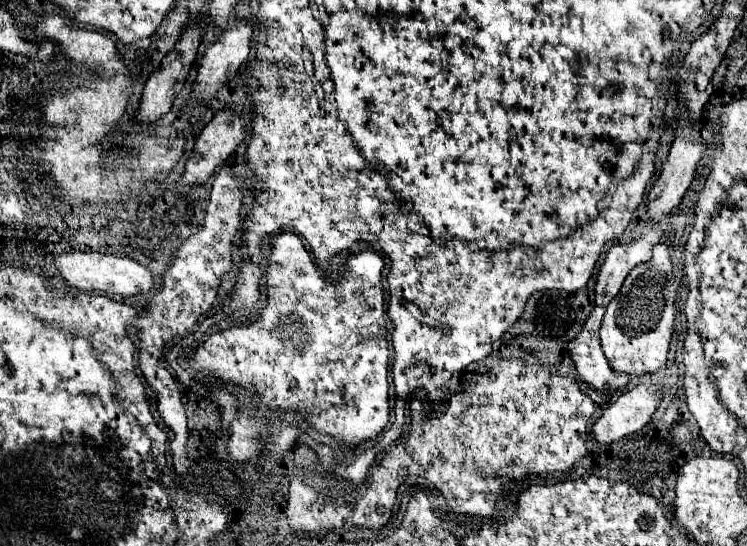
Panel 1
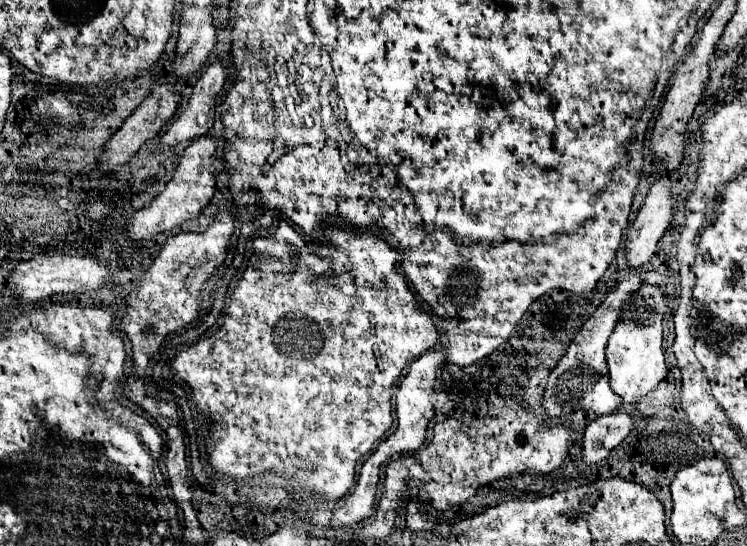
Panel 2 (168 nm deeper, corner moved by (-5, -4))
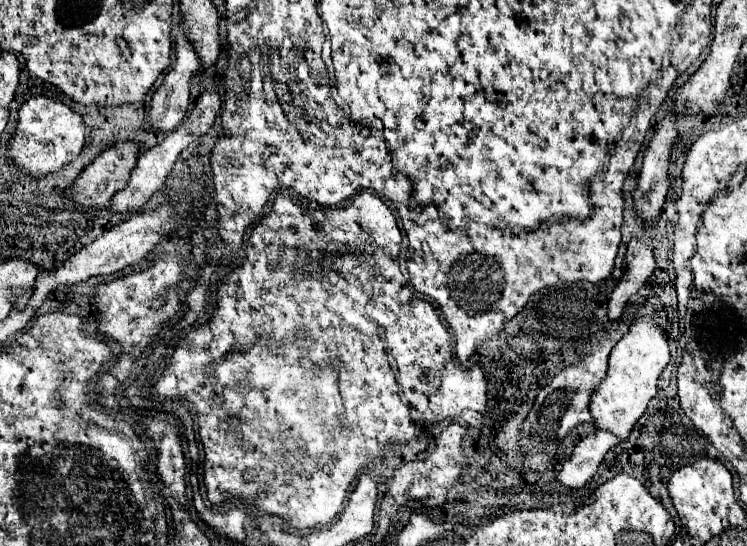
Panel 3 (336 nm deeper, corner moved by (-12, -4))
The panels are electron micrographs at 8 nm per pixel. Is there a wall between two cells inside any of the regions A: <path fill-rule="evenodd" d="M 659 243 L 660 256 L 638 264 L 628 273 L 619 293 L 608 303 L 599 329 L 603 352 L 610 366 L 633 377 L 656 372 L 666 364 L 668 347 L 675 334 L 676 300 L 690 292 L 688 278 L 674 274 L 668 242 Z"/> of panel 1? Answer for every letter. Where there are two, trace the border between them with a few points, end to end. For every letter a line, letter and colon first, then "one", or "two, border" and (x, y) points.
A: one

